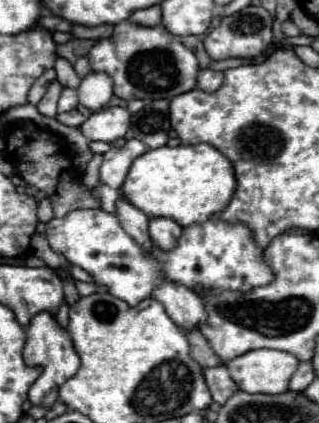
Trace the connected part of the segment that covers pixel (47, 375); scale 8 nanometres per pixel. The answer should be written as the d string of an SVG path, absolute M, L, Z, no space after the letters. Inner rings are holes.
M42 311L38 315L32 317L30 325L26 327L26 347L24 347L24 361L28 365L42 365L42 375L34 381L34 385L30 387L28 391L28 399L32 405L42 405L42 407L52 407L56 399L46 399L48 395L54 395L58 391L58 387L68 379L72 377L78 367L80 367L80 357L74 349L74 343L68 335L68 331L64 327L60 327L60 323L56 321L56 317L48 311Z

